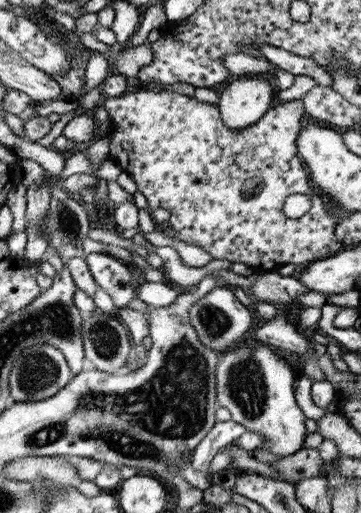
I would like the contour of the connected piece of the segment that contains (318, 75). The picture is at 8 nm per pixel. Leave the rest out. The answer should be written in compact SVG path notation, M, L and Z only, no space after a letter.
M261 43L259 51L260 55L269 61L269 63L277 65L281 70L285 70L293 76L305 75L316 86L330 86L330 83L332 83L330 76L327 76L325 71L321 70L319 65L313 59L309 59L309 57L299 57L299 55L285 51L285 49L269 47L265 43Z

